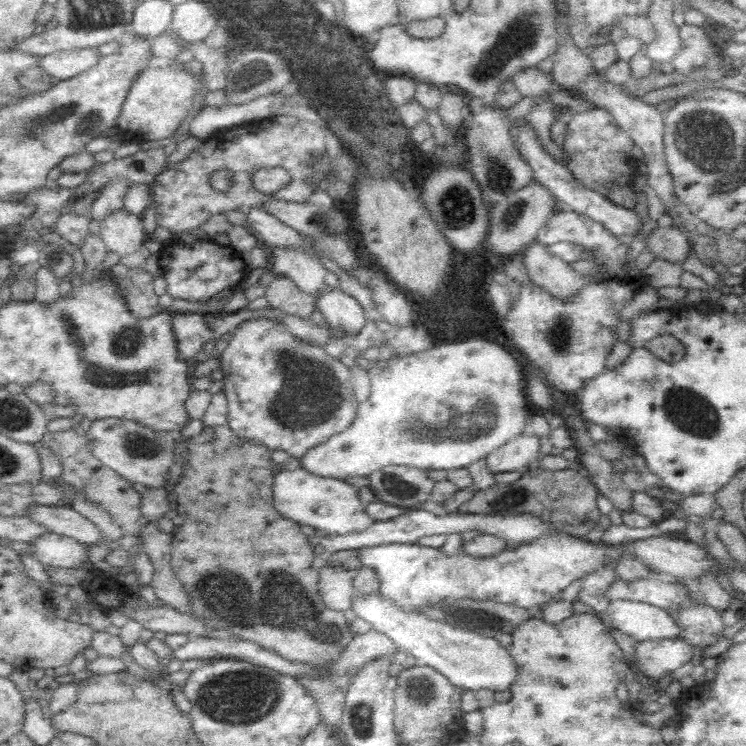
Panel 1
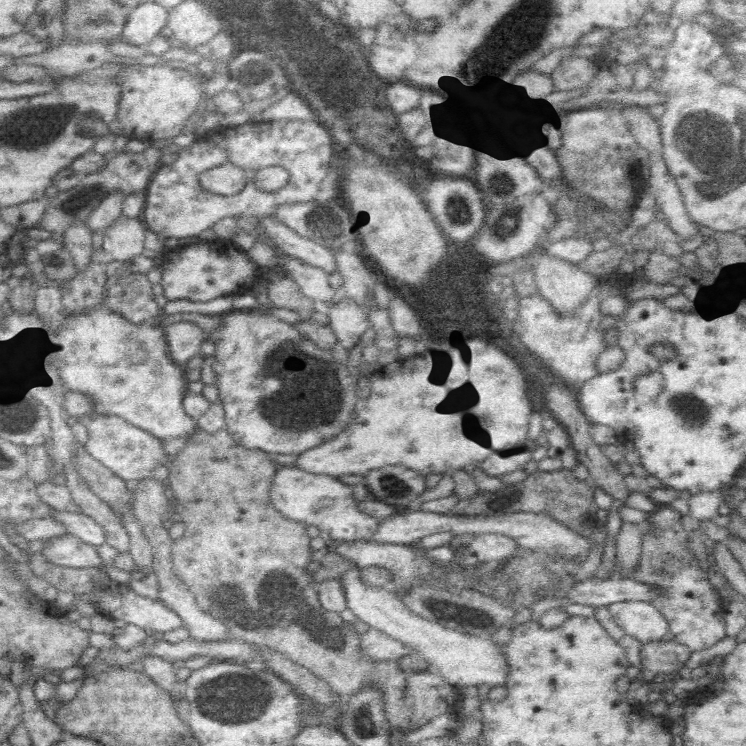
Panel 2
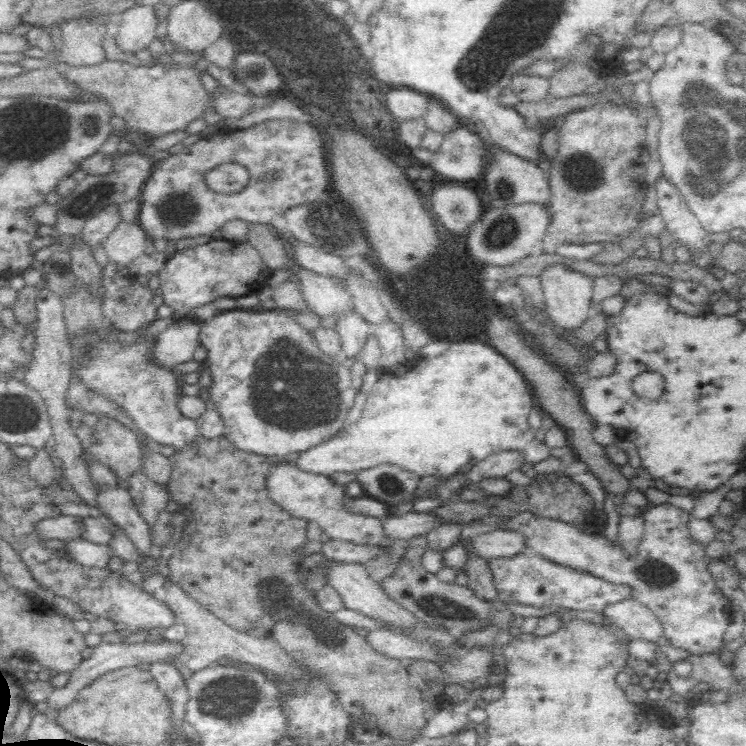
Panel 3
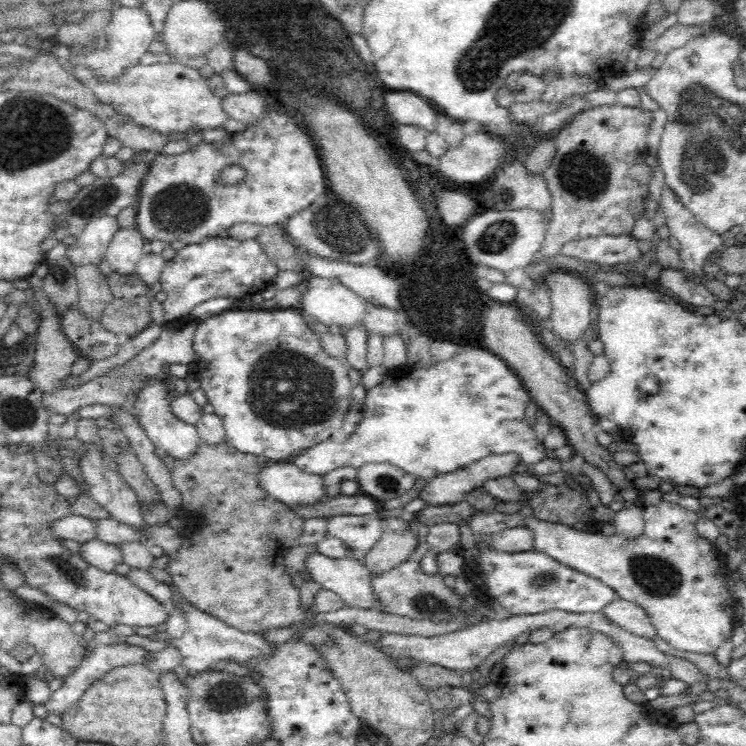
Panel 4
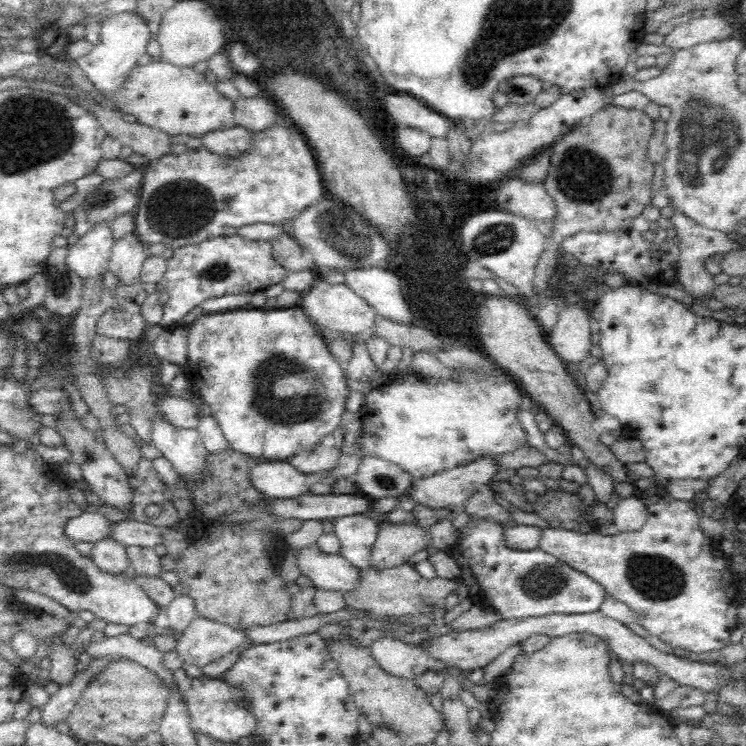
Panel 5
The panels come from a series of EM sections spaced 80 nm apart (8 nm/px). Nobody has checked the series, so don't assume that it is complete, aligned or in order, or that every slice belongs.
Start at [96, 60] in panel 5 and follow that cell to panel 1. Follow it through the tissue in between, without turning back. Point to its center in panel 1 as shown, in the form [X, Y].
[153, 17]

